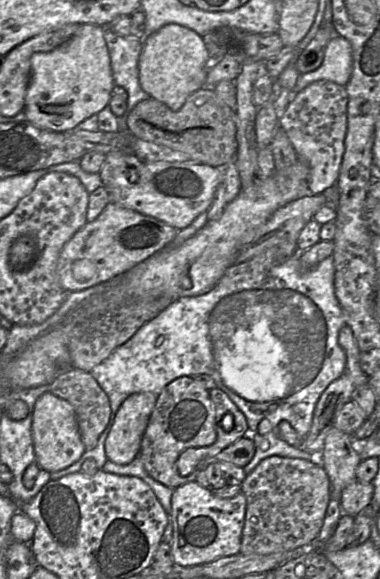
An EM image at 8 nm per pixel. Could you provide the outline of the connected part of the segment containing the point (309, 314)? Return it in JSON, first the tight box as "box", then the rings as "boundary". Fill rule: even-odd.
{"box":[50,249,346,545],"boundary":[[[296,249],[287,261],[271,268],[265,276],[240,280],[234,285],[216,285],[208,293],[182,297],[173,301],[155,318],[145,323],[127,342],[116,348],[108,358],[96,365],[90,373],[109,398],[111,409],[109,421],[96,447],[85,450],[81,458],[67,468],[50,473],[50,480],[57,480],[68,474],[79,472],[83,462],[89,458],[94,459],[98,469],[105,472],[142,479],[154,491],[169,515],[162,541],[171,545],[173,538],[172,496],[176,488],[168,487],[152,478],[145,470],[139,455],[126,465],[119,465],[108,460],[105,453],[105,441],[118,408],[128,396],[139,392],[159,394],[178,377],[199,374],[207,374],[215,381],[217,387],[223,390],[245,415],[248,429],[256,432],[252,439],[255,444],[254,456],[243,467],[247,475],[263,459],[270,456],[304,459],[322,466],[320,452],[308,453],[289,445],[279,438],[277,429],[281,421],[287,421],[297,434],[304,438],[310,430],[314,408],[319,397],[331,382],[342,375],[346,365],[345,352],[338,343],[339,331],[346,326],[346,322],[334,293],[333,257],[329,256],[310,271],[303,272],[299,262],[300,253],[301,251]],[[262,420],[270,422],[272,425],[270,432],[260,434],[257,431]]]}

